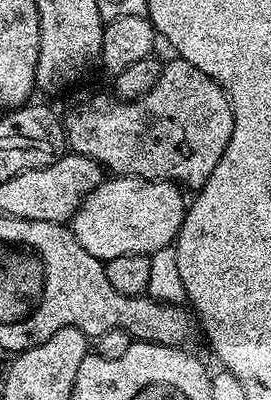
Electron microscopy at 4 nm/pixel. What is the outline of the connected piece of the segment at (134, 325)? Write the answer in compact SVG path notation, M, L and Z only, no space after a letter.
M55 238L50 244L40 244L34 254L41 275L41 296L34 315L34 340L41 344L63 328L77 328L95 338L108 330L121 328L133 341L165 344L168 348L184 346L192 336L194 316L180 304L163 304L147 294L127 296L119 293L107 281L105 261L94 258L77 240Z

